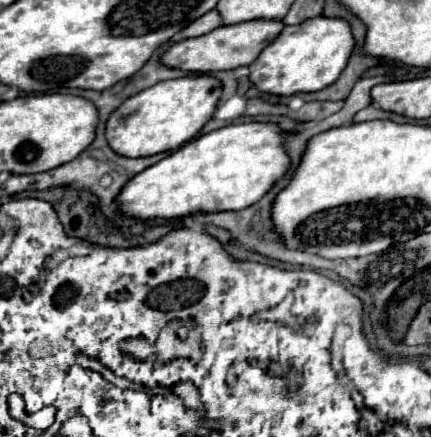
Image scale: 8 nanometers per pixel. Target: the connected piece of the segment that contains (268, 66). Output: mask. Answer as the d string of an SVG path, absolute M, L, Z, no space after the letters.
M317 16L297 26L285 26L283 32L271 44L267 44L257 60L249 66L249 82L257 86L259 92L275 96L293 96L299 92L323 90L333 84L343 72L353 44L355 42L345 20Z

